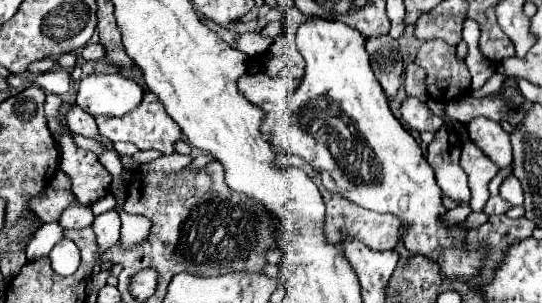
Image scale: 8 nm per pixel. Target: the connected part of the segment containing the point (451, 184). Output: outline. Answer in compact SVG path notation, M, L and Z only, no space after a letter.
M442 125L432 143L428 145L428 163L436 173L436 183L444 195L462 201L464 205L470 199L470 189L466 185L466 173L460 167L460 139L452 133L450 127Z

